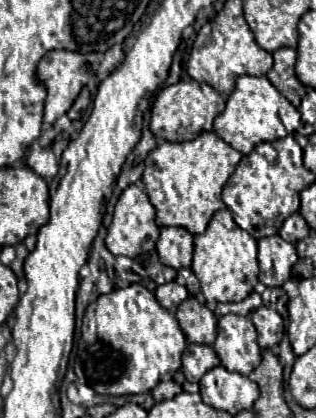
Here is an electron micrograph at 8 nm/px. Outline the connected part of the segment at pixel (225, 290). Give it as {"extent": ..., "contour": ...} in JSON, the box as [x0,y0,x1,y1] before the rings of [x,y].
{"extent":[191,210,257,302],"contour":[[[221,210],[213,216],[207,230],[195,236],[195,252],[191,270],[201,282],[201,290],[207,300],[215,302],[241,302],[257,284],[257,242],[245,230],[241,230],[229,210]]]}

